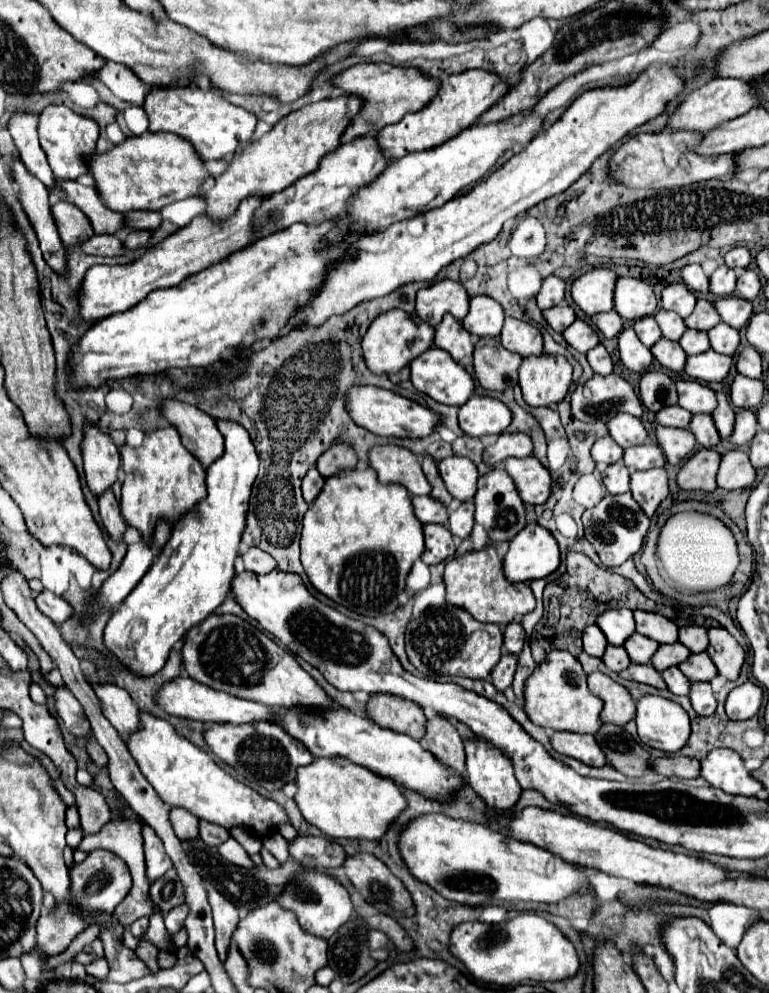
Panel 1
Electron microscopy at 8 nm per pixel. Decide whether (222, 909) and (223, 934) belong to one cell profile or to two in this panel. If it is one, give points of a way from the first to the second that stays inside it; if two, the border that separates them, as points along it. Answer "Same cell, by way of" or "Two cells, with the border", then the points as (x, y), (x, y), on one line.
Same cell, by way of (224, 921)

